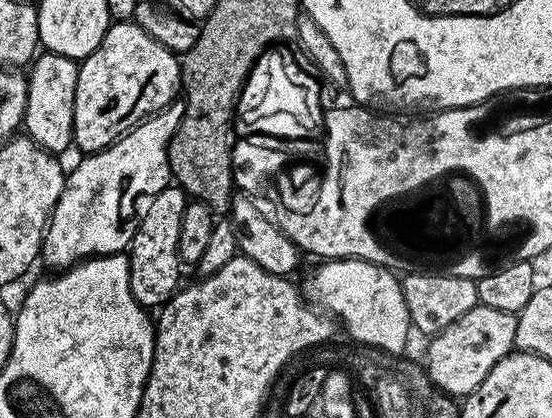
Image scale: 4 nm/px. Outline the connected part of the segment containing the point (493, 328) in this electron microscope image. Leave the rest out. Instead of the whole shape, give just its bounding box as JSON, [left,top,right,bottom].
[426,304,516,399]

